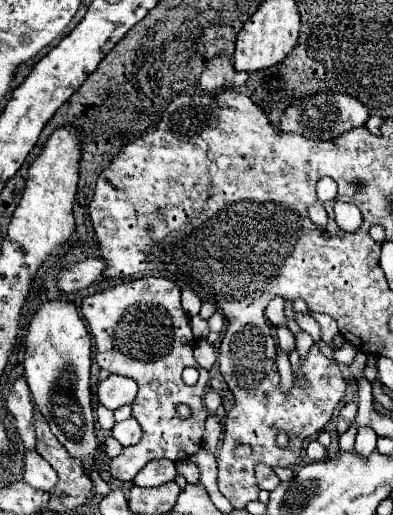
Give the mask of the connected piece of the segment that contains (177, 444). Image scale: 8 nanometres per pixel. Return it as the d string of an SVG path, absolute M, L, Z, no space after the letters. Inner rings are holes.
M141 277L137 281L121 283L87 297L81 305L83 321L95 341L95 359L101 369L125 375L137 381L139 393L133 401L133 417L143 429L143 439L135 447L125 447L119 457L111 461L109 473L119 481L133 481L133 477L153 459L185 461L203 447L205 419L209 417L203 395L209 383L209 373L193 359L195 337L189 327L189 317L181 309L179 287L165 277ZM185 367L197 367L199 381L189 387L181 379ZM185 403L193 415L181 421L175 407Z

